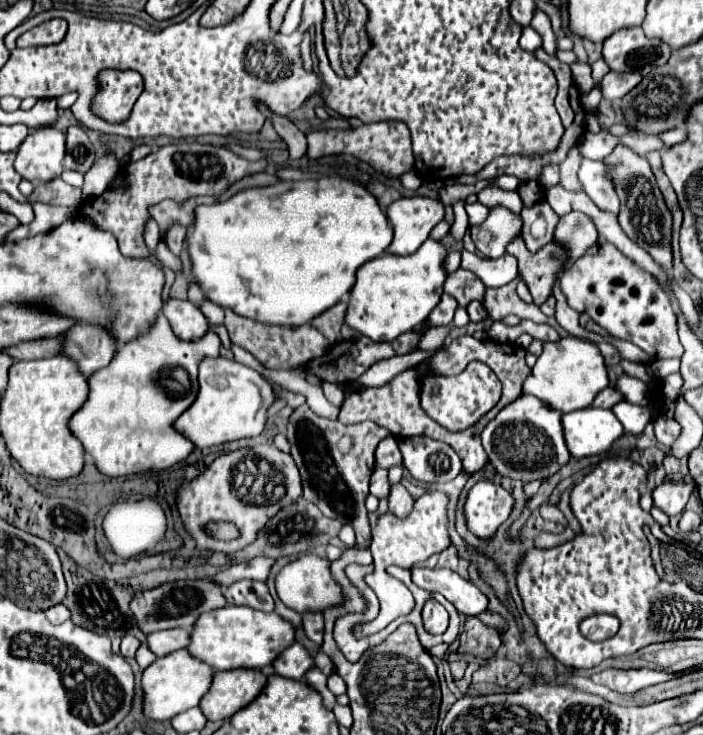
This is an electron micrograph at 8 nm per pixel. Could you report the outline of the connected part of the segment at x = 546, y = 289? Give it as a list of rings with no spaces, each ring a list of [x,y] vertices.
[[[518,238],[516,242],[508,244],[506,252],[516,256],[520,278],[530,288],[534,304],[540,306],[542,302],[546,302],[546,298],[552,294],[556,270],[564,266],[564,250],[560,250],[556,242],[550,242],[544,248],[540,248],[536,254],[532,254],[524,246],[524,242]]]

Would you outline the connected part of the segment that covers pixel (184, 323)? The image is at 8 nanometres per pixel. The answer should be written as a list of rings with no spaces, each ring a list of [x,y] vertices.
[[[168,300],[163,313],[180,340],[196,340],[208,332],[208,320],[190,300]]]

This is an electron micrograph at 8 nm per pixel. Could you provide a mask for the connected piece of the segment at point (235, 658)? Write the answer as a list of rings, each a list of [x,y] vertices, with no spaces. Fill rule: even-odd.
[[[224,606],[200,616],[190,632],[188,650],[208,662],[214,670],[264,668],[270,666],[288,646],[294,644],[294,626],[276,612],[266,614],[246,606]]]

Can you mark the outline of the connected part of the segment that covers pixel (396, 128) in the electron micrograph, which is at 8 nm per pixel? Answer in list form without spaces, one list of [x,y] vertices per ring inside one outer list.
[[[396,120],[366,124],[356,130],[310,130],[308,132],[308,158],[318,160],[322,156],[332,156],[332,154],[350,154],[370,164],[376,172],[388,178],[398,178],[404,172],[412,170],[414,166],[410,130],[404,122],[396,122]]]

